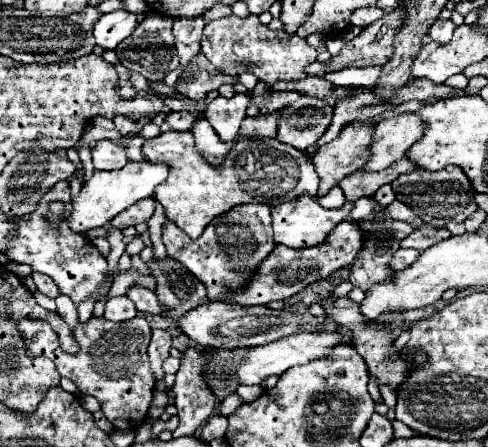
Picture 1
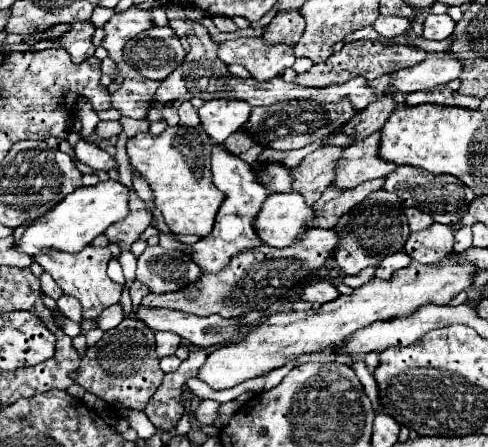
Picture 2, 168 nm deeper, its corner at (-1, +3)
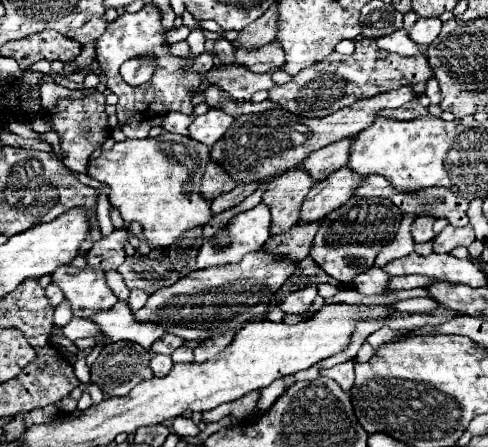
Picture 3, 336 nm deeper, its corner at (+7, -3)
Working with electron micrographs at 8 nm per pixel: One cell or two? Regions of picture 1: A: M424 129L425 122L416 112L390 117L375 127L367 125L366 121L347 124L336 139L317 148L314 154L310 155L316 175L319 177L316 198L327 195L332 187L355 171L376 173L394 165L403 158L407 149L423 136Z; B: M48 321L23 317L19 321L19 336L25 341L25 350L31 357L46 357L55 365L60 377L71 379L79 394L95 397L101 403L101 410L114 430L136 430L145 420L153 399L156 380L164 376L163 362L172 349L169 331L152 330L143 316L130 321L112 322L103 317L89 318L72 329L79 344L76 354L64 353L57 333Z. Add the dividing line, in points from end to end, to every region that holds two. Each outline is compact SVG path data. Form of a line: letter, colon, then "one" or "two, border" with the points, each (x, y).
A: two, border (374, 127), (370, 139), (369, 155), (366, 163), (360, 170)
B: two, border (152, 330), (146, 353), (150, 370), (156, 379)

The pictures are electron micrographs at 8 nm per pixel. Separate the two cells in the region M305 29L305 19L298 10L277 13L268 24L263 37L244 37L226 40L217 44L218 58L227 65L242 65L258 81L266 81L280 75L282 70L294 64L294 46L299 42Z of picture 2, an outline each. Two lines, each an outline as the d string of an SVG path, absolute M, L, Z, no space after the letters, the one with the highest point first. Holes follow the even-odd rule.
M298 10L277 13L268 24L264 41L267 43L286 43L295 46L305 29L305 19Z
M244 37L217 44L218 58L227 65L242 65L258 81L280 75L294 64L294 46L267 43L264 37Z

